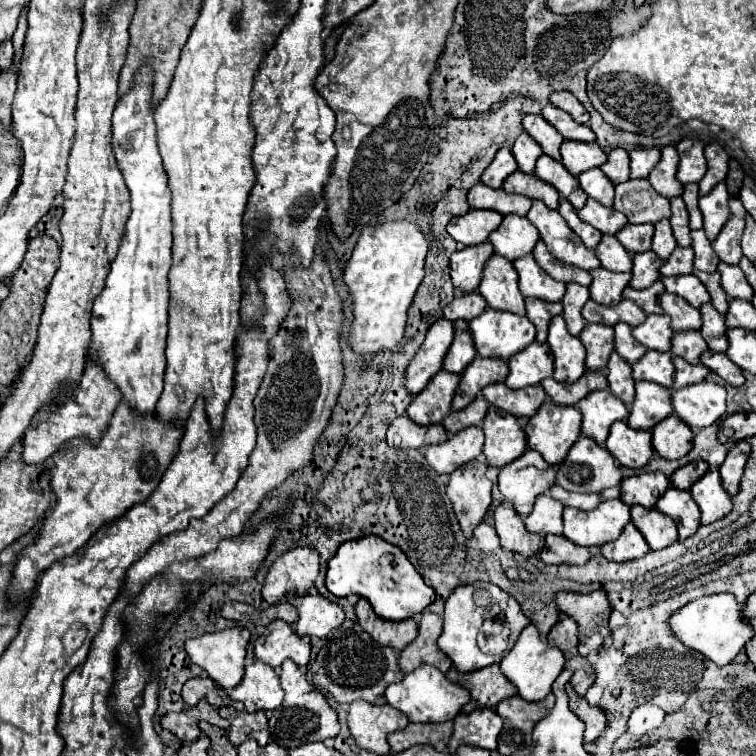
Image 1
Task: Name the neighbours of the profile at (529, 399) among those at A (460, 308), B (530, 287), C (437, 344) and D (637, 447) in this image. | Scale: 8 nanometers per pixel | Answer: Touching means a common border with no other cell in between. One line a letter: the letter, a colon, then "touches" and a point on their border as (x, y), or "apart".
A: apart
B: apart
C: apart
D: apart

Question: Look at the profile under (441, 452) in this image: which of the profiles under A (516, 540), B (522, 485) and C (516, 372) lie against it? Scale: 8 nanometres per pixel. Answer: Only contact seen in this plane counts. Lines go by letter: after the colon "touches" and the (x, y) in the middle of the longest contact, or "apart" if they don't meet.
A: apart
B: apart
C: apart

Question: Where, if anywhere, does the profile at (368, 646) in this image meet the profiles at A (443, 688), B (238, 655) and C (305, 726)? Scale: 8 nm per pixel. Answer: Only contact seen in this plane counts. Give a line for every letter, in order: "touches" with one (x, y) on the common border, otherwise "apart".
A: touches (388, 686)
B: apart
C: touches (319, 689)

